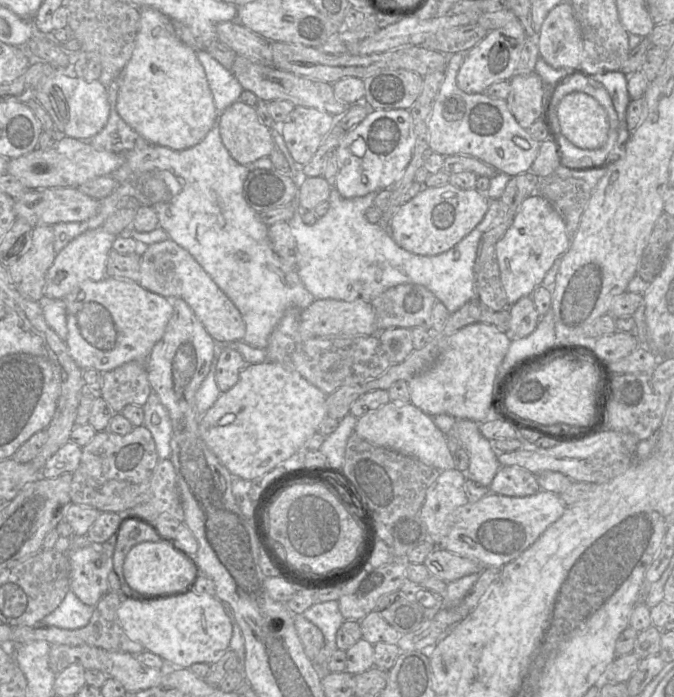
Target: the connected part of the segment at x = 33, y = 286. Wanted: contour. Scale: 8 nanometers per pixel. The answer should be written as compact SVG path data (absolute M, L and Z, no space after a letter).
M35 226L31 248L7 268L18 290L31 300L41 301L44 298L46 273L56 256L54 237L53 226Z

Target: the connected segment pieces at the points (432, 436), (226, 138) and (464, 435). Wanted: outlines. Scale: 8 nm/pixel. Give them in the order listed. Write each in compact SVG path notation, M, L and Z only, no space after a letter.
M389 401L376 410L367 412L357 419L354 432L373 445L414 457L440 471L456 468L454 455L447 445L447 436L435 425L429 415L411 402L399 404Z
M241 101L219 115L219 130L223 145L241 165L269 157L274 149L270 129L259 121L254 107Z
M456 419L453 436L458 439L470 458L467 479L489 487L501 464L490 440L481 434L478 423L469 419Z

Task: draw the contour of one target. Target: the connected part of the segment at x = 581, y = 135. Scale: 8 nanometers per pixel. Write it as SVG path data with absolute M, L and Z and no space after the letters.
M573 92L557 107L561 133L574 146L593 150L607 141L609 122L603 107L590 95Z

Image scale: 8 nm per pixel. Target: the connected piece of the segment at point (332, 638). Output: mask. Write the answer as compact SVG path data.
M338 601L315 603L302 615L317 626L323 634L324 646L316 657L314 665L324 673L328 661L338 649L336 634L345 619L340 612Z

